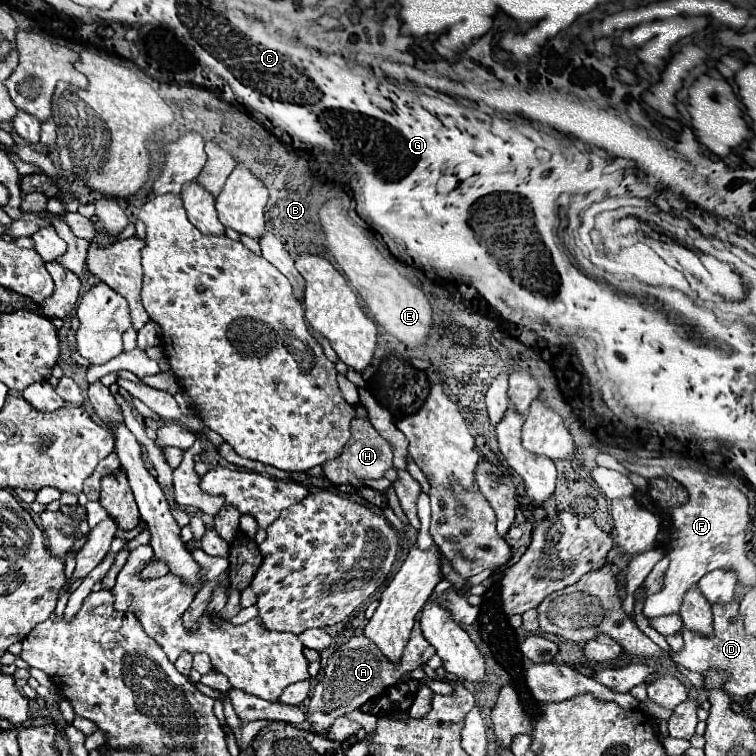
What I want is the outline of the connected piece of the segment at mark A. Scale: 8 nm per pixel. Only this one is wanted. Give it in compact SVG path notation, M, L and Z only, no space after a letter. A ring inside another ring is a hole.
M418 622L414 624L414 630L412 630L412 636L404 648L404 654L402 654L402 662L398 664L398 668L394 668L384 656L382 652L364 636L364 634L358 634L354 636L350 642L338 646L332 656L328 658L328 664L324 668L324 678L314 686L314 694L312 694L312 700L310 700L310 706L308 706L308 720L312 722L312 730L318 732L318 734L324 734L330 730L332 722L338 718L338 716L344 716L346 712L350 710L356 710L360 708L366 700L370 700L372 696L380 694L386 686L392 686L398 682L398 678L404 674L404 672L410 672L410 670L416 670L422 662L426 662L436 650L430 646L430 642L426 642Z

